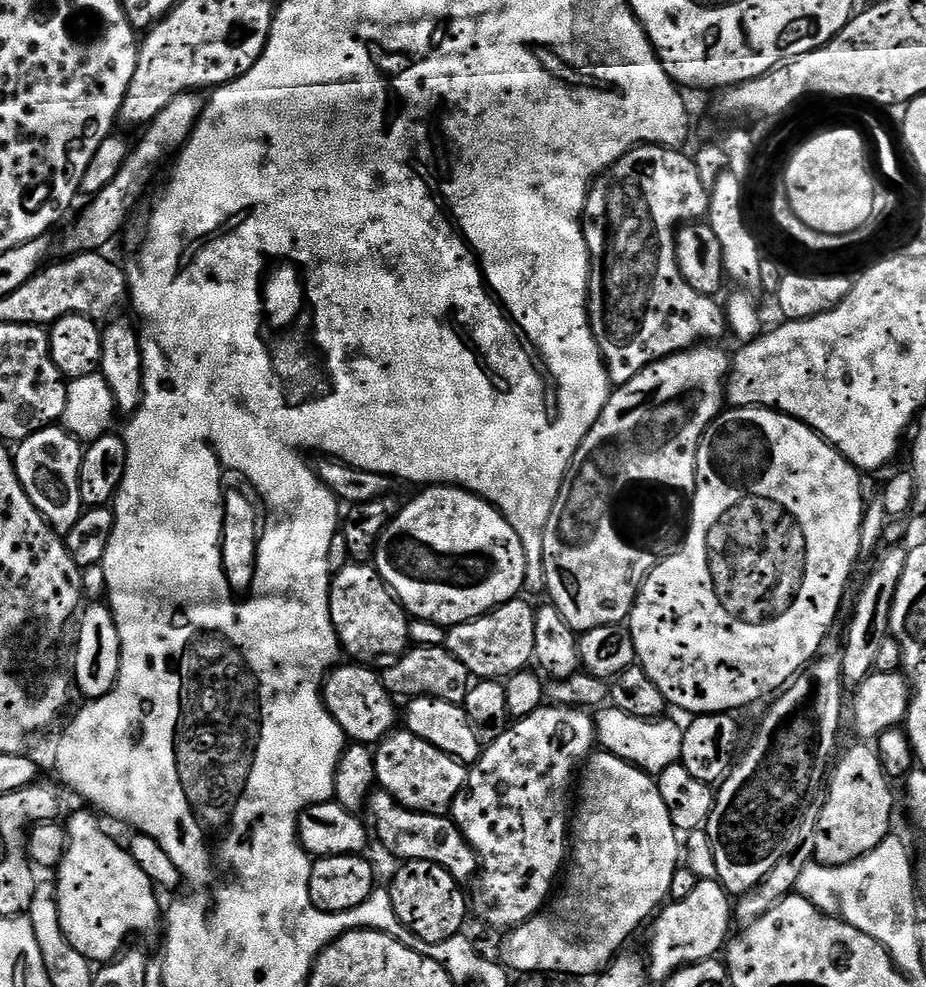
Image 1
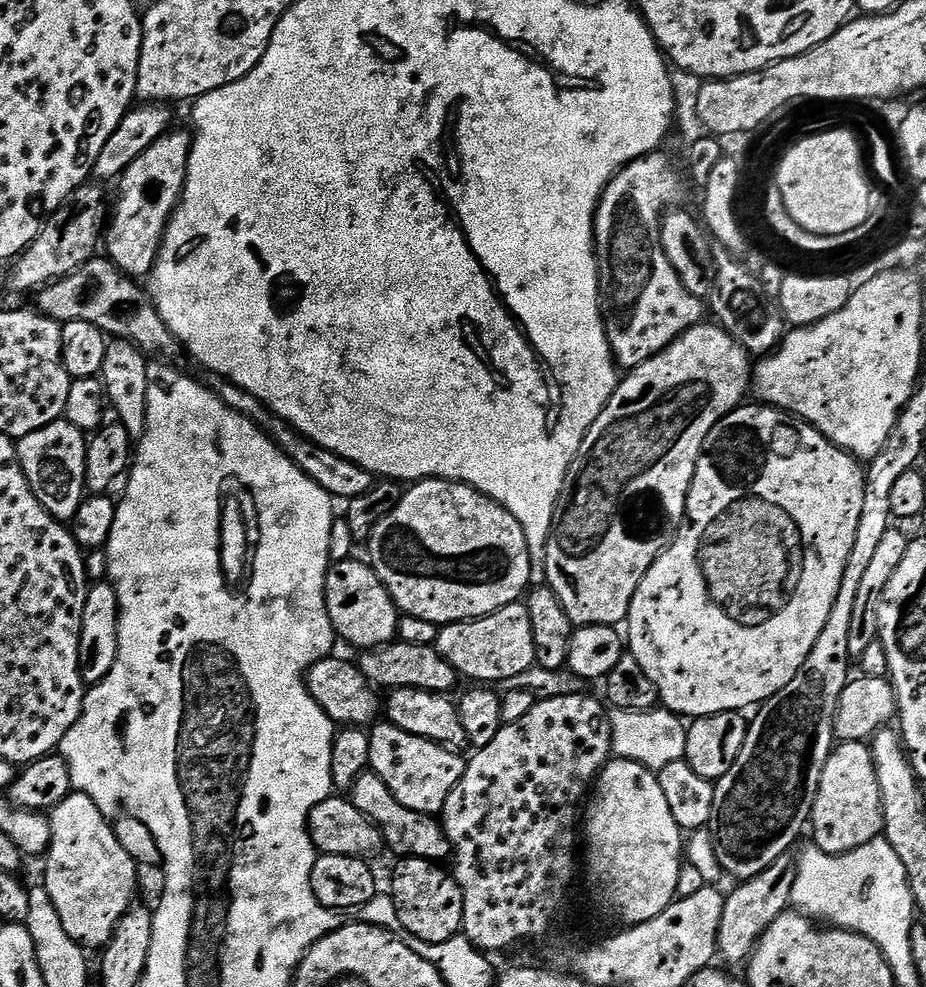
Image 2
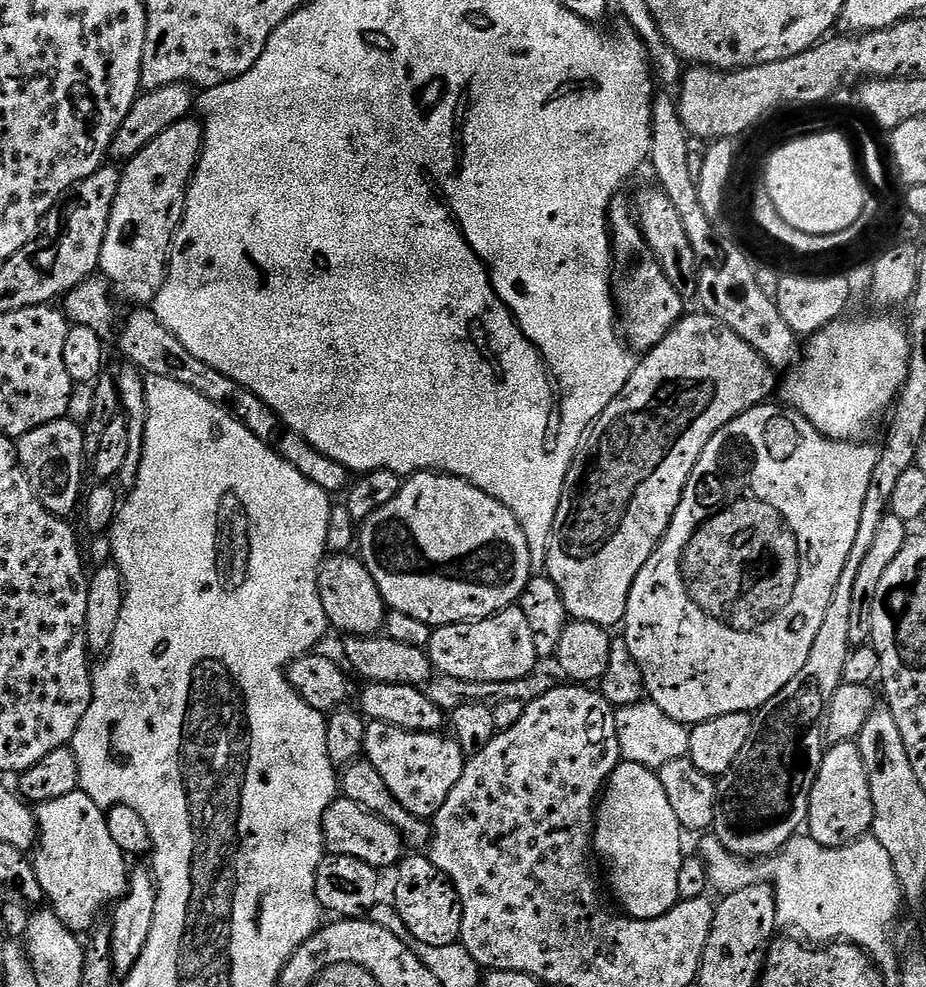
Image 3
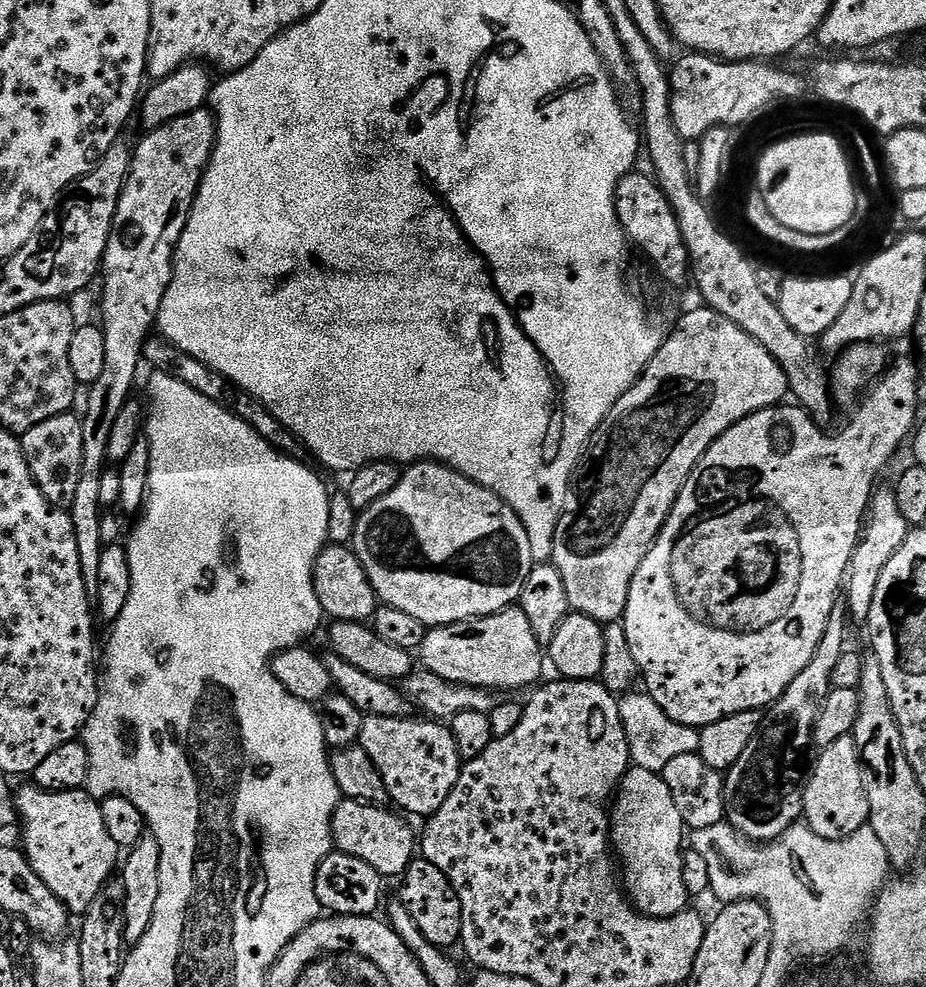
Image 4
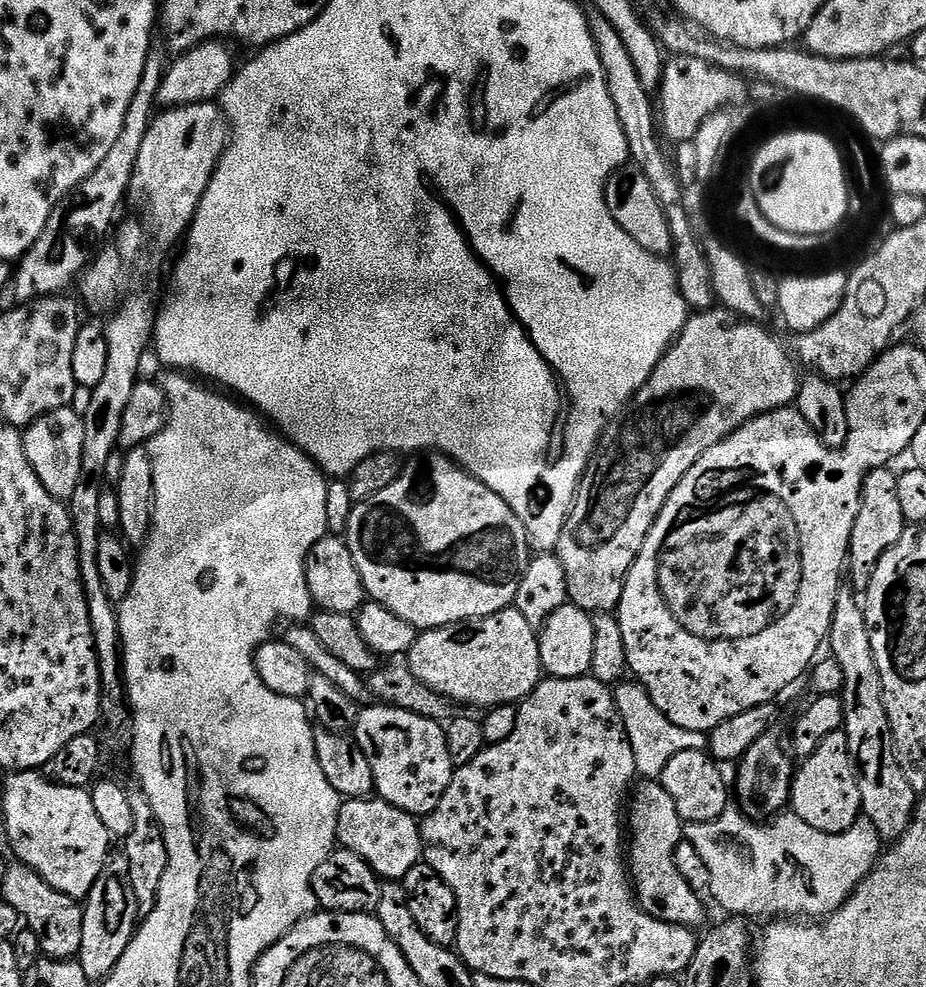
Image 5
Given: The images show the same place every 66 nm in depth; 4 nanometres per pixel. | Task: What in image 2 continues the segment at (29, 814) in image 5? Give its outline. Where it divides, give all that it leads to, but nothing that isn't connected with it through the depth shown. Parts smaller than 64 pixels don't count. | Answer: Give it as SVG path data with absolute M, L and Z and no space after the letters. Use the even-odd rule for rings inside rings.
M73 791L60 805L51 809L50 819L52 841L43 861L45 864L42 887L50 894L54 910L58 910L58 918L62 918L62 930L66 930L69 941L85 949L103 949L104 945L110 942L121 916L133 907L138 865L132 861L130 854L126 854L126 850L122 850L116 837L116 829L110 823L109 817L104 816L98 806L94 806L94 802L86 793Z

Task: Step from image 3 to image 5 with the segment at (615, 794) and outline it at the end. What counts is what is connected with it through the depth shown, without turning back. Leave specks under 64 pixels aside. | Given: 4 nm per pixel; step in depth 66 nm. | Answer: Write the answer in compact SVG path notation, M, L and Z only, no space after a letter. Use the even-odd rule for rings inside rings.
M652 778L640 783L631 793L630 807L626 812L626 828L630 833L630 879L634 895L640 909L654 918L667 924L697 926L704 920L701 893L690 890L682 874L678 874L678 866L674 866L674 850L685 835L685 825L674 807L674 798L666 794L661 784Z

